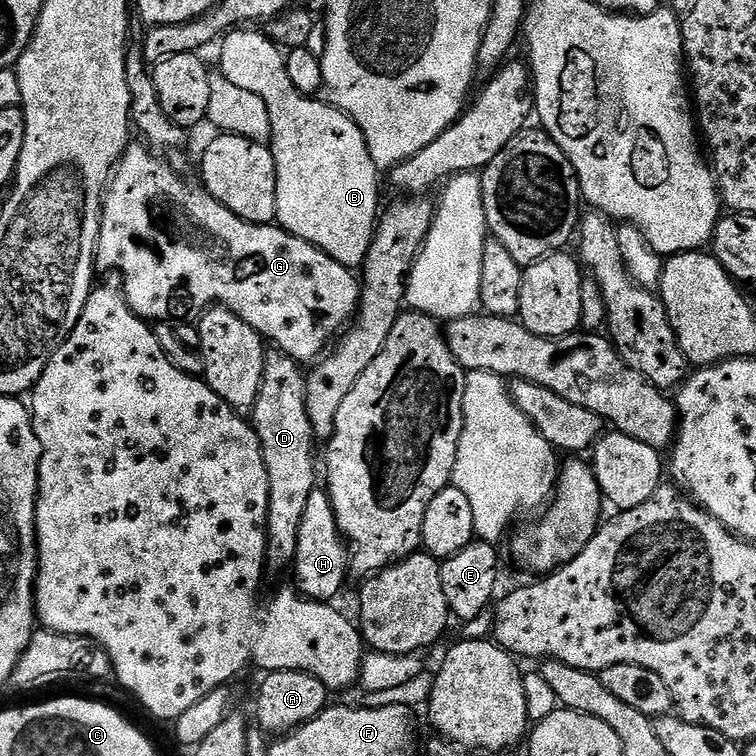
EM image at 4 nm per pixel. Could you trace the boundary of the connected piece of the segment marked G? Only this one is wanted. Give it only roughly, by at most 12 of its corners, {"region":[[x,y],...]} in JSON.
{"region":[[129,143],[97,269],[145,322],[219,306],[311,365],[357,273]]}

